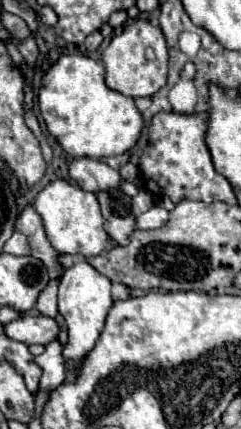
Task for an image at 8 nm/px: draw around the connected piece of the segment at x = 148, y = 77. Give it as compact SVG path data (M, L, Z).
M134 20L120 34L112 38L108 48L102 52L106 68L106 86L130 98L154 96L166 84L168 72L168 50L162 32L148 20Z

